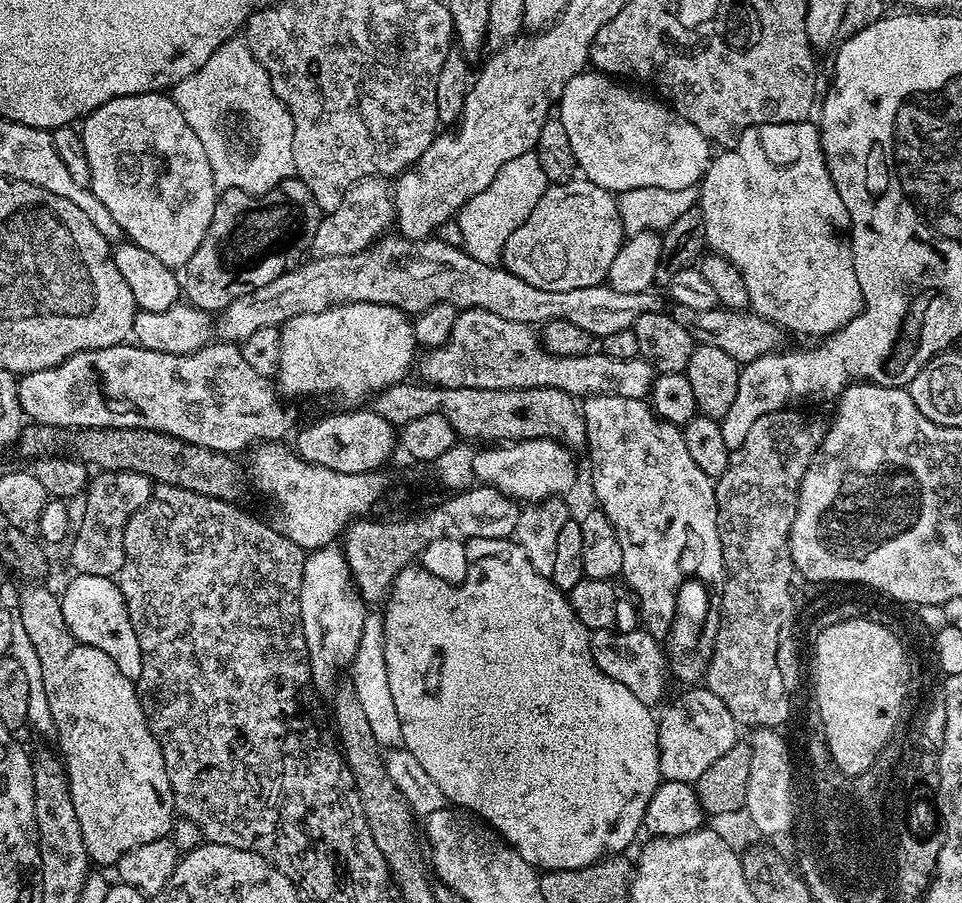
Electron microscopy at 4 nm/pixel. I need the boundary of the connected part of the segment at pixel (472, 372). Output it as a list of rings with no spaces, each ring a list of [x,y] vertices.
[[[465,308],[457,315],[448,340],[440,347],[431,349],[427,353],[429,356],[424,361],[419,361],[418,370],[420,368],[421,374],[425,376],[423,379],[429,385],[438,388],[557,388],[570,393],[573,398],[580,398],[585,394],[611,394],[635,400],[644,400],[651,393],[654,369],[645,360],[610,358],[599,350],[589,351],[586,356],[555,356],[542,347],[537,333],[535,336],[532,332],[535,331],[531,327],[525,327],[515,320],[504,320],[498,314],[490,314],[481,308]]]

